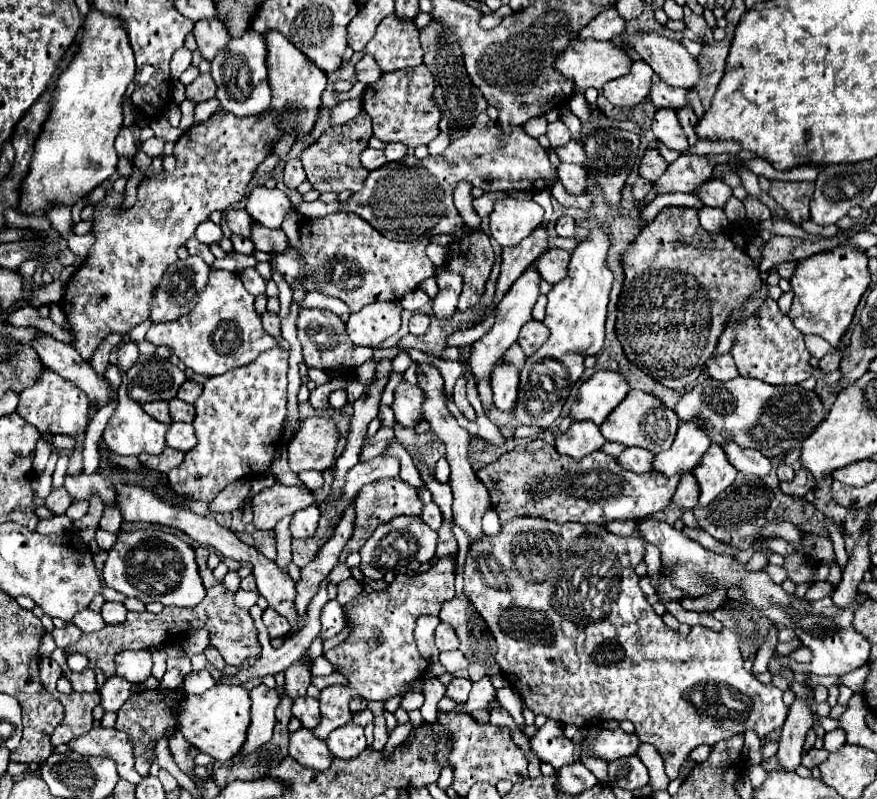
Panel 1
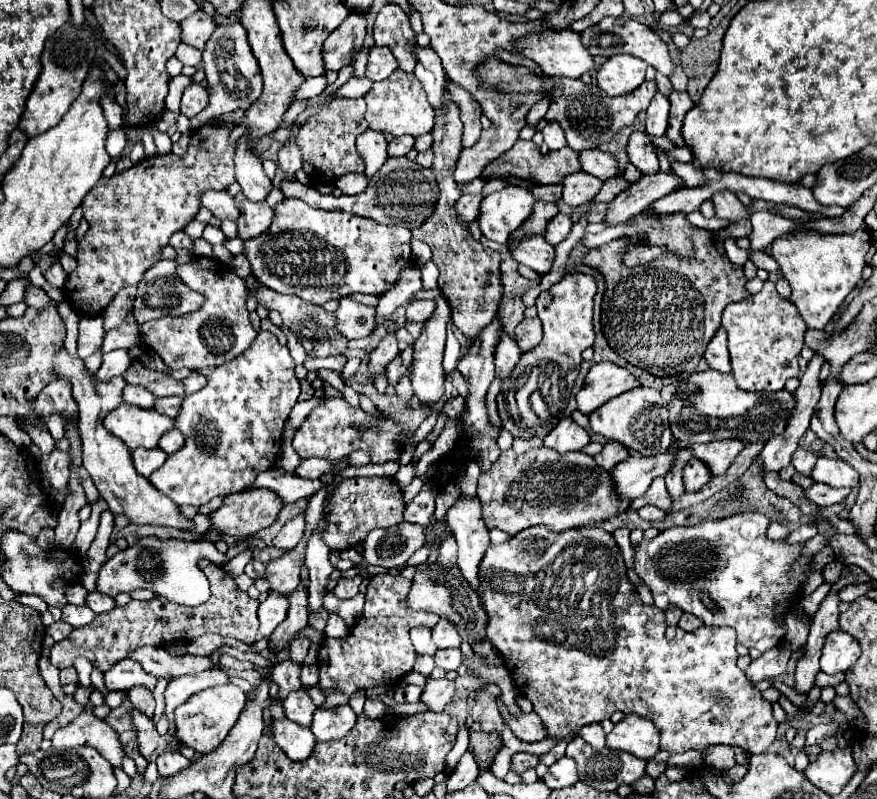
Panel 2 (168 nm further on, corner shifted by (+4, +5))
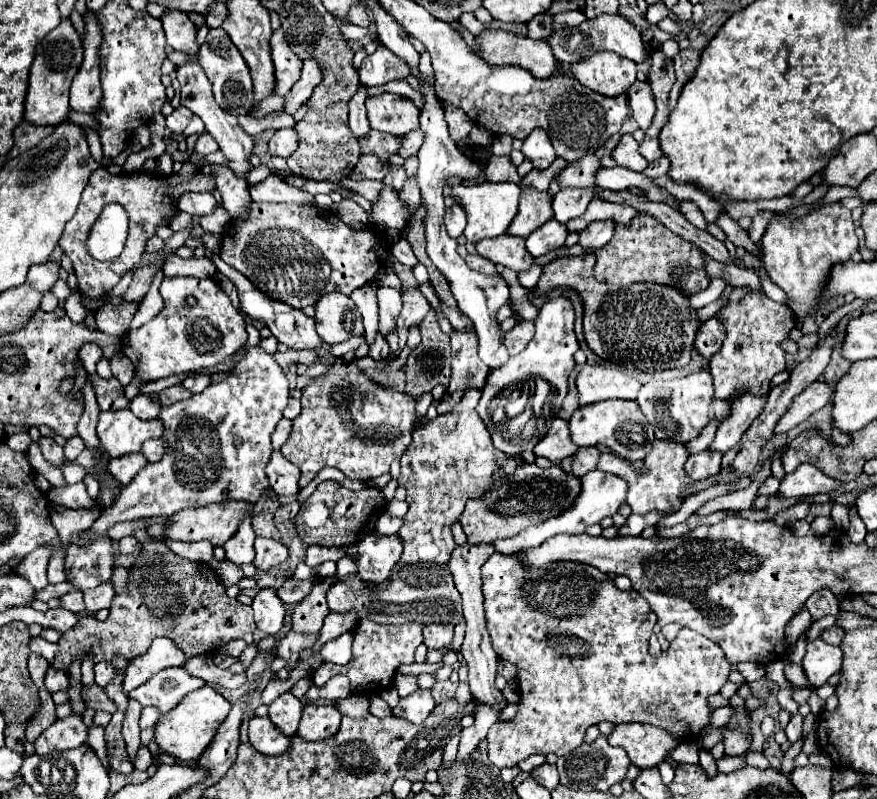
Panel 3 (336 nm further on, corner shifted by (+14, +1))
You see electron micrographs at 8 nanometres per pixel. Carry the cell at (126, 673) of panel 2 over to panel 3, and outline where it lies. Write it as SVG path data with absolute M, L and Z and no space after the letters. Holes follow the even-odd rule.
M98 662L94 666L94 672L96 672L96 684L102 686L102 688L114 678L114 666L112 666L112 662Z

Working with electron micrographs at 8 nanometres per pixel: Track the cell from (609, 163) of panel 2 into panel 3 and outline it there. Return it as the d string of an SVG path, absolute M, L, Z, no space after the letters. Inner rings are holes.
M600 168L598 170L598 176L596 176L596 182L600 188L608 188L608 190L630 190L630 188L638 188L644 192L644 196L648 200L654 200L654 202L664 202L672 208L678 208L678 200L668 194L668 190L656 186L650 178L646 178L644 174L638 174L638 172L632 172L632 170L626 170L626 168Z

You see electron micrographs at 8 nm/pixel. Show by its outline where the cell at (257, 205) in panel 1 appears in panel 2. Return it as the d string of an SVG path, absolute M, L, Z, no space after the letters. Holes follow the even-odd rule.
M242 138L238 140L236 150L236 182L242 186L244 196L256 204L264 202L272 190L272 182L262 172L260 158L252 154Z

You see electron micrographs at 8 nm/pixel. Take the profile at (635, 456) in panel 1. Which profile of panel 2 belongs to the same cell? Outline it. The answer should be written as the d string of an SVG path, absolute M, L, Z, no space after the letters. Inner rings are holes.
M608 442L600 454L596 454L596 464L604 466L604 470L612 470L616 464L630 458L630 452L620 442Z

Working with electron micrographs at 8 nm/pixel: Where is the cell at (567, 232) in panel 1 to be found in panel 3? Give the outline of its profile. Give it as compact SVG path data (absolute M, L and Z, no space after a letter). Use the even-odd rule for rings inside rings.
M548 220L544 226L540 226L538 230L534 230L534 232L526 238L526 250L528 250L534 258L544 256L544 254L548 254L548 252L554 250L554 248L564 246L566 236L568 236L566 226L562 226L560 222Z

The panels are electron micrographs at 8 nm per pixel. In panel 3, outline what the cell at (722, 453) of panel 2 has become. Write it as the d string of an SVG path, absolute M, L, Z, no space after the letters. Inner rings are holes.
M746 392L744 396L740 396L734 404L732 404L732 412L726 418L726 422L720 424L714 442L710 444L710 448L714 450L730 450L732 446L738 444L738 440L742 438L742 434L750 428L750 422L754 422L754 418L762 412L762 406L766 404L768 396L756 396L754 392Z

